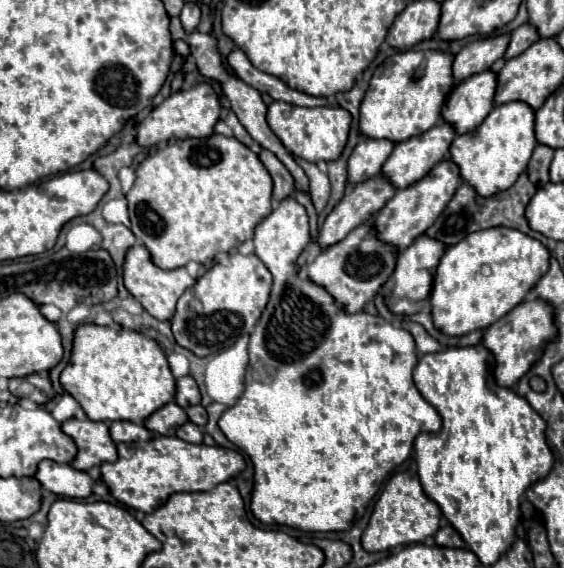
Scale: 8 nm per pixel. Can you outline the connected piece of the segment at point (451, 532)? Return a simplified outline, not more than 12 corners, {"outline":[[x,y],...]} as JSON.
{"outline":[[452,525],[442,527],[434,541],[454,549],[466,547],[462,535]]}

